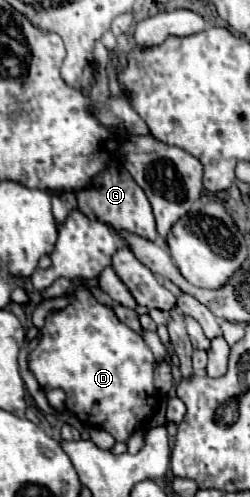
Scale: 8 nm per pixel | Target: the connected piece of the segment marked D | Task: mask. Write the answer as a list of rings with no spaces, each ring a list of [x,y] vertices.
[[[85,286],[75,288],[73,296],[75,300],[63,310],[49,316],[45,326],[41,328],[41,340],[37,348],[27,356],[29,370],[33,372],[33,376],[45,392],[51,388],[65,390],[67,410],[73,412],[81,424],[101,428],[119,442],[127,442],[135,428],[153,414],[153,408],[157,404],[157,390],[153,384],[153,354],[149,346],[143,342],[143,338],[129,326],[119,322],[115,312],[105,304],[99,304]]]

